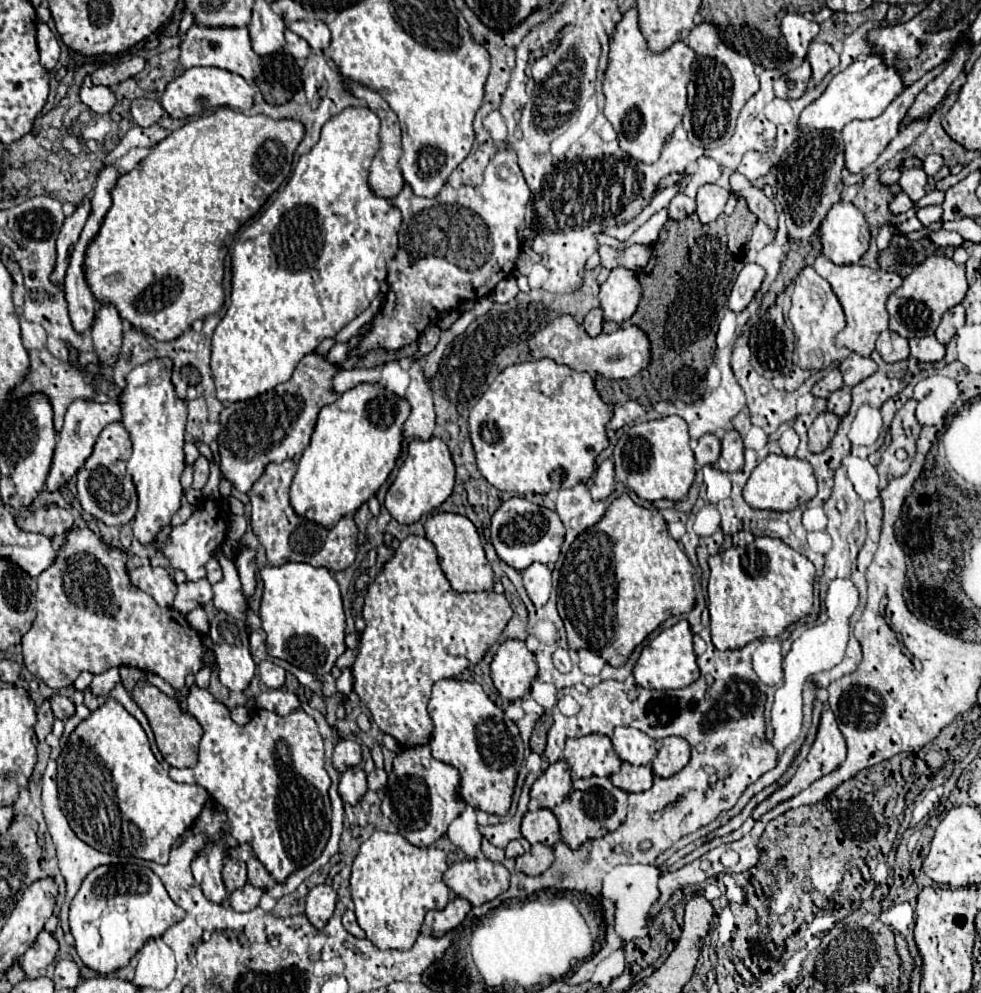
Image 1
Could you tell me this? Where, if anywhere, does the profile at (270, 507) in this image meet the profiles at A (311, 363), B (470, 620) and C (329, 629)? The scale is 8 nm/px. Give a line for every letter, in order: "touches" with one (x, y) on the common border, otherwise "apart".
A: touches (265, 470)
B: apart
C: touches (303, 561)

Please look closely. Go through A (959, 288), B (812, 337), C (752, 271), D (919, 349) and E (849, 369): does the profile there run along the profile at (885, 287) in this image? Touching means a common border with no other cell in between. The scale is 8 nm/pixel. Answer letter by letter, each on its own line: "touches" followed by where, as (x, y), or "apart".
A: touches (886, 301)
B: touches (838, 302)
C: apart
D: apart
E: touches (858, 354)

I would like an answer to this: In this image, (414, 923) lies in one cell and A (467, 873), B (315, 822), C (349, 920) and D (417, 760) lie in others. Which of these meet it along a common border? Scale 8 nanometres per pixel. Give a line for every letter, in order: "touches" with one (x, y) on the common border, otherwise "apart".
A: touches (444, 882)
B: apart
C: touches (359, 924)
D: touches (410, 842)

